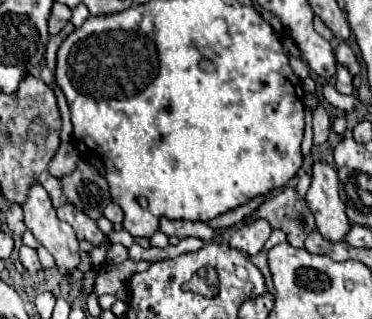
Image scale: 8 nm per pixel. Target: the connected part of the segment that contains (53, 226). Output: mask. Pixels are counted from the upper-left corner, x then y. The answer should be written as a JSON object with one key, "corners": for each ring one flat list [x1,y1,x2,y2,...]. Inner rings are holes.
{"corners":[[35,183,29,193,27,193,27,201,23,205,23,211,25,211,25,225,27,229,35,235,35,239,55,257,55,263,57,267,63,271,63,275,69,279,71,273,79,267,81,263,81,257,79,257,79,241,75,237,75,231,69,223,57,219,57,213,55,213,55,207,51,205,51,199,47,195,47,191]]}

